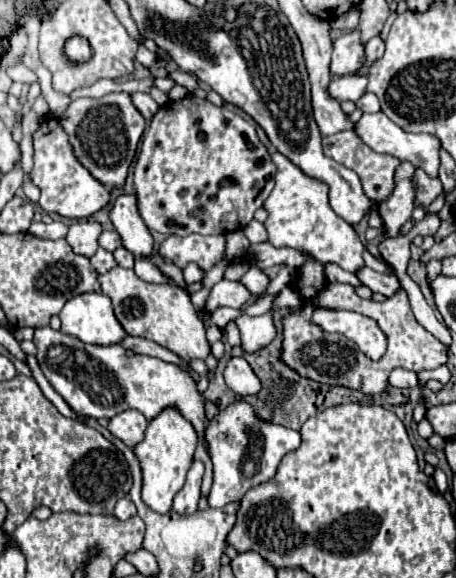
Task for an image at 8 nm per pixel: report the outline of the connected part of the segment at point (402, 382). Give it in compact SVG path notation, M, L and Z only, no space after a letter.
M396 368L390 378L388 378L390 386L398 386L398 388L412 388L412 386L418 386L418 378L414 372L406 372L402 368Z

